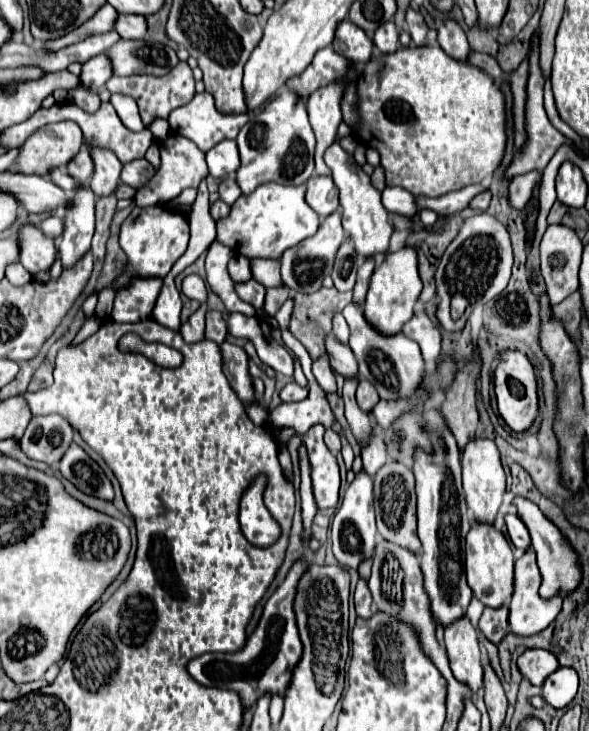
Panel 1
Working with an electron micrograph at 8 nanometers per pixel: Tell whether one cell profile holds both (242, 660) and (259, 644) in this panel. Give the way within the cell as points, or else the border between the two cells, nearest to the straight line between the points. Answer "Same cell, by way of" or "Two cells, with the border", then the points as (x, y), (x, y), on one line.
Same cell, by way of (251, 652)

